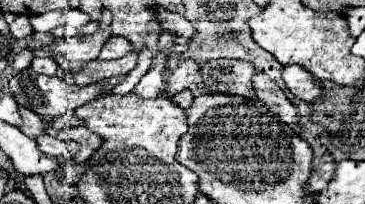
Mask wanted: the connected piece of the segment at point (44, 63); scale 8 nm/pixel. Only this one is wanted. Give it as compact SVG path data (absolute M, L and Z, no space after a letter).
M34 58L32 60L32 70L36 70L38 74L56 76L58 74L58 64L54 62L54 58Z

